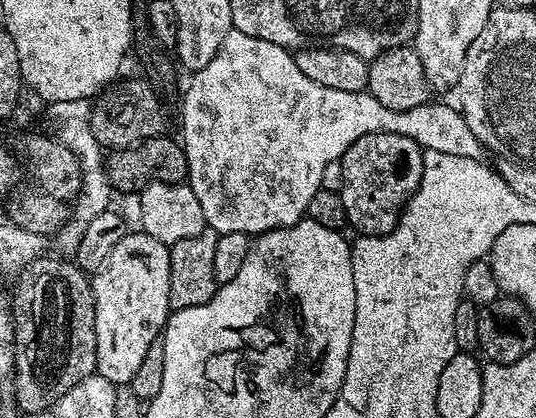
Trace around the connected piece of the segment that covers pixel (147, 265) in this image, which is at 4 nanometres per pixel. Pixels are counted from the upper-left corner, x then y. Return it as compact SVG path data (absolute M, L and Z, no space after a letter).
M127 231L120 243L112 247L105 265L93 274L96 373L115 387L130 384L132 375L144 363L144 355L148 355L148 347L159 340L166 328L166 318L172 312L168 299L169 274L170 246L141 231Z

